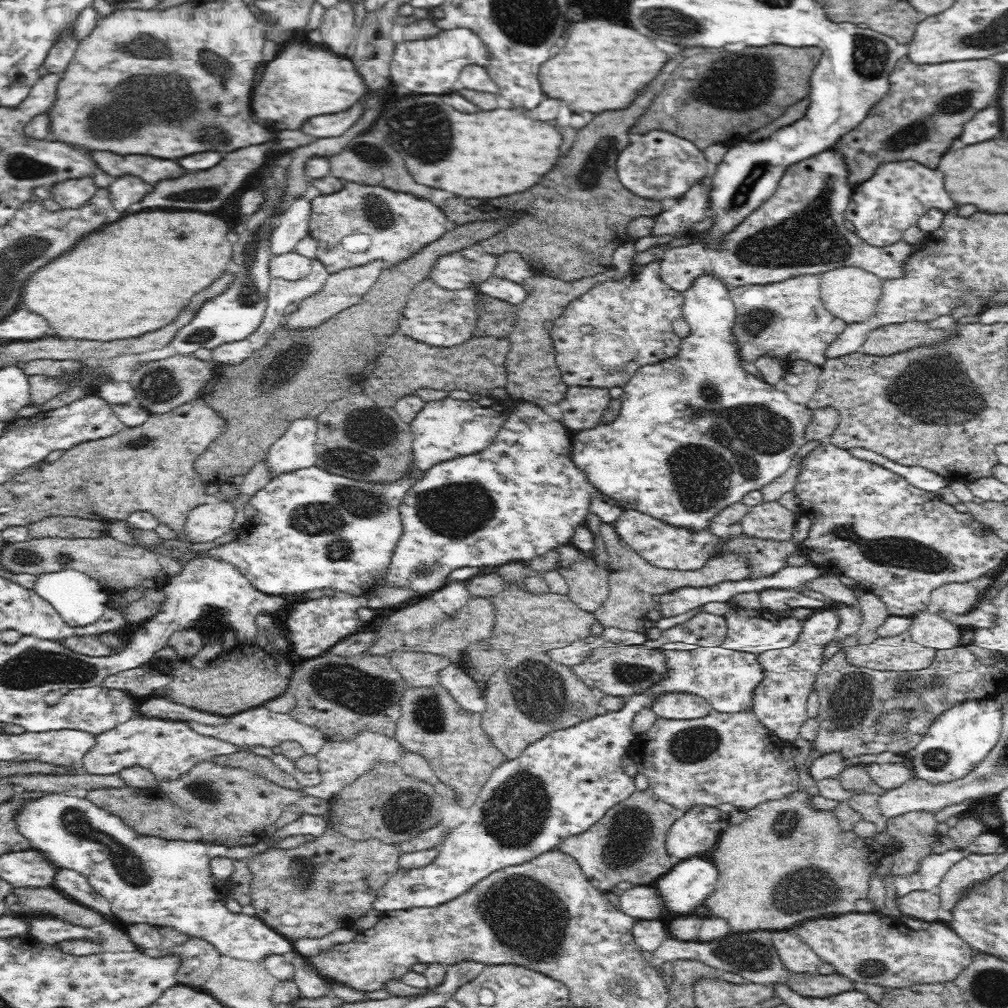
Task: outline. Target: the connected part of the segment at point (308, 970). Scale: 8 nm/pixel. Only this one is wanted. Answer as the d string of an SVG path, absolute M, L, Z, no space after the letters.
M298 952L292 960L292 967L295 970L293 978L298 985L301 998L320 998L328 994L329 988L325 979Z

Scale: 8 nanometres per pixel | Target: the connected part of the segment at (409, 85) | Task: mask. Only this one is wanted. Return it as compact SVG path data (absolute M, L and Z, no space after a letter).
M454 28L440 31L435 37L395 43L389 75L399 92L400 88L406 88L414 94L448 94L466 65L487 68L487 58L488 52L479 36L467 28Z

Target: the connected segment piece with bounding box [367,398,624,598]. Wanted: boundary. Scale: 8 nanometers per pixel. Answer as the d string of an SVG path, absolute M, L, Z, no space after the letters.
M511 398L511 408L509 408L507 404L503 405L509 410L508 418L506 418L500 430L498 430L494 440L482 450L482 452L468 454L468 456L459 456L446 462L434 464L432 468L428 468L428 471L423 474L424 476L418 480L417 484L412 489L408 489L408 494L404 496L404 500L402 500L402 504L400 504L399 507L403 526L403 536L400 536L399 544L396 546L395 552L392 552L390 566L388 566L387 570L384 572L383 577L380 576L380 579L375 581L367 597L371 598L372 596L376 596L375 592L384 585L410 588L410 590L422 594L420 597L426 597L431 592L437 591L439 588L446 585L449 582L447 578L449 572L457 568L466 568L466 566L498 566L509 563L510 561L526 562L536 556L546 554L546 552L553 550L556 546L569 544L572 540L572 536L574 536L574 532L576 532L576 528L579 528L580 525L584 525L588 514L596 514L601 522L612 524L616 522L618 517L623 513L624 509L620 508L619 504L616 504L616 499L612 499L612 497L606 495L606 493L602 493L600 489L596 489L596 487L591 484L589 476L576 466L576 463L574 463L574 460L571 458L571 453L573 452L573 433L564 426L559 417L550 416L545 408L538 406L536 403L522 399Z

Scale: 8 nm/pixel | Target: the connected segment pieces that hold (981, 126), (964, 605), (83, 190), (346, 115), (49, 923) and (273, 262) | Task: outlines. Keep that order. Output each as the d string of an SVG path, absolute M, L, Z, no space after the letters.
M980 110L968 124L964 124L962 132L962 142L972 144L972 142L982 142L986 138L998 138L1002 132L1000 126L1000 110Z
M975 582L944 584L931 592L929 604L938 612L963 615L975 608L978 596L982 594L976 589Z
M88 176L58 181L52 186L52 198L62 206L62 209L81 208L94 194L96 184Z
M358 104L356 108L342 112L342 114L334 114L334 116L316 116L310 118L302 124L300 132L308 134L308 136L316 136L316 138L336 137L346 132L358 118L362 116L362 104Z
M42 916L42 918L32 918L32 920L30 920L30 934L28 935L33 938L38 938L39 941L50 945L72 939L102 942L101 937L90 928L68 924L68 922L62 922L62 919L46 918L46 916Z
M288 249L286 254L273 255L270 259L270 278L296 281L310 275L312 258L306 258Z

